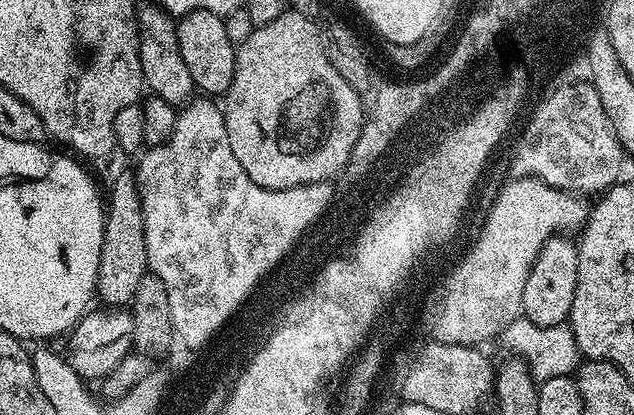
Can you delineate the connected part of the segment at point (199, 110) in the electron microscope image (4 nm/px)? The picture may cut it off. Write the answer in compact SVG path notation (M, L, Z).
M199 95L187 102L178 110L175 119L175 130L173 135L166 141L164 145L157 145L148 148L146 152L138 158L139 169L137 168L137 180L139 182L139 198L143 204L143 230L145 231L145 251L147 252L147 268L153 275L157 275L157 279L161 279L161 283L165 283L165 291L169 291L169 315L171 316L171 327L179 328L179 333L191 343L203 341L208 337L212 329L223 321L231 313L231 309L238 305L239 299L247 293L251 285L255 284L255 279L267 269L268 265L275 262L275 258L279 257L283 250L287 249L287 245L295 240L295 235L299 233L303 226L323 209L324 201L327 201L327 189L322 186L315 186L309 189L295 189L290 193L264 193L262 187L257 183L253 183L253 179L249 179L249 175L245 175L245 167L241 167L241 163L237 163L237 155L233 155L233 147L229 147L229 135L225 131L225 119L223 118L223 110L218 104L214 105L214 100L208 99L206 96Z

